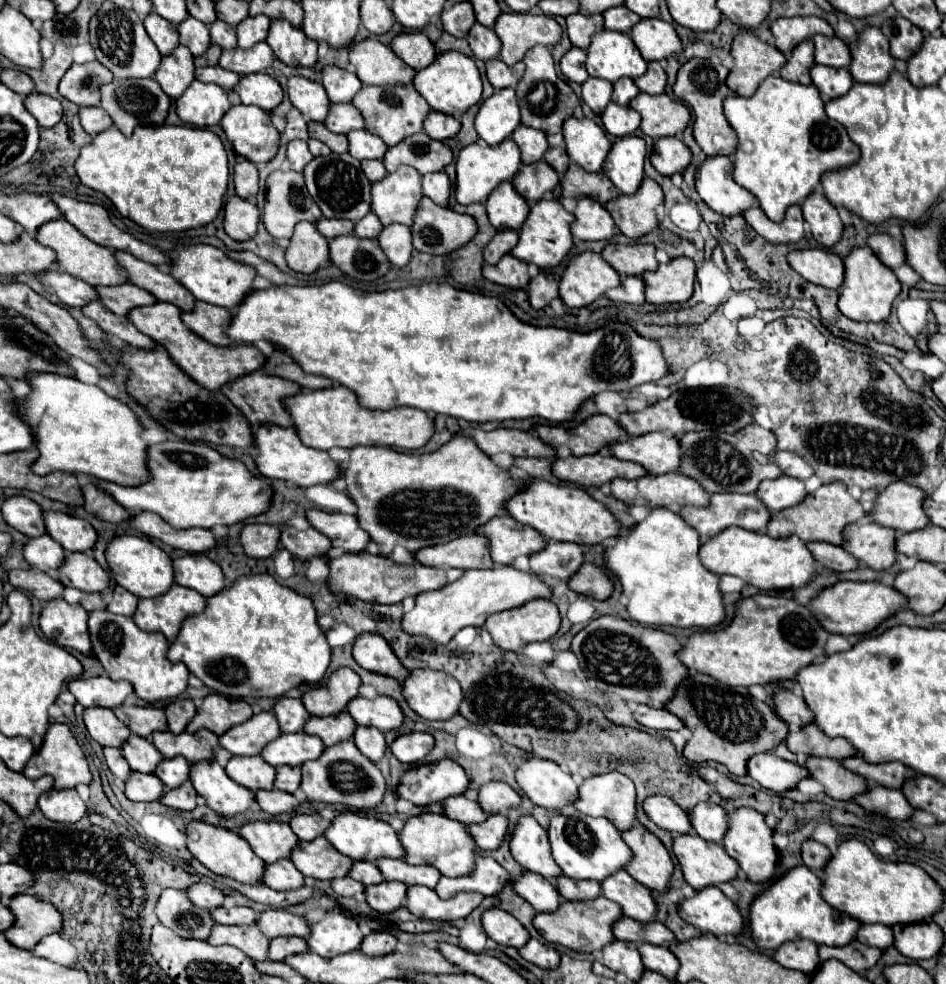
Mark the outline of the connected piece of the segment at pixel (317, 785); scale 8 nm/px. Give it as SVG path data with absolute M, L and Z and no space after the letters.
M345 740L327 748L321 754L321 758L317 758L315 762L303 764L301 770L303 770L301 790L307 794L307 802L343 804L355 810L367 810L367 808L379 806L387 792L387 784L381 770L367 756L359 752L353 740Z

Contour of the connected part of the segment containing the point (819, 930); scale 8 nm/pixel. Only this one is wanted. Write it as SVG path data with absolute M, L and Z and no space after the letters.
M797 866L773 882L769 890L757 896L751 904L751 932L761 948L777 950L791 940L811 940L815 944L843 946L855 940L861 922L847 914L839 914L821 896L821 878L807 866Z

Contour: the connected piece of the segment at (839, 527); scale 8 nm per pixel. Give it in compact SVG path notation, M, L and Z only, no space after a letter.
M831 482L831 484L823 484L821 488L817 488L815 492L807 494L799 504L785 508L777 514L771 516L765 532L767 536L789 536L789 534L797 534L803 542L833 542L833 544L841 544L843 540L843 528L851 522L855 522L857 518L863 518L865 510L861 508L861 504L847 492L847 486L841 482Z

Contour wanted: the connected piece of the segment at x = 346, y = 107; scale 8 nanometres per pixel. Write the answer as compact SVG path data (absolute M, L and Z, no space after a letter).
M331 104L331 112L325 120L331 132L347 134L351 130L365 130L365 120L353 104Z

